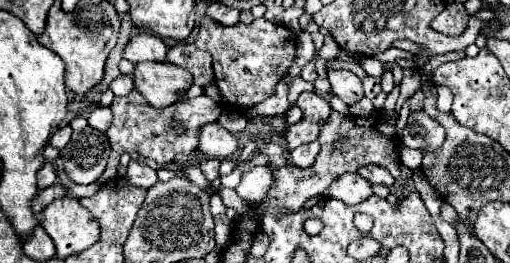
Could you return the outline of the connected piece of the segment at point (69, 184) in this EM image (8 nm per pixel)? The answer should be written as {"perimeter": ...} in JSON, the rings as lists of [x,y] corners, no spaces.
{"perimeter":[[[60,156],[56,159],[56,166],[58,166],[58,180],[60,180],[60,184],[62,184],[72,196],[76,196],[76,198],[84,198],[84,196],[92,196],[92,194],[96,194],[96,192],[100,190],[100,184],[98,184],[98,182],[92,182],[92,184],[88,184],[88,186],[74,184],[74,182],[66,176],[63,161]]]}

